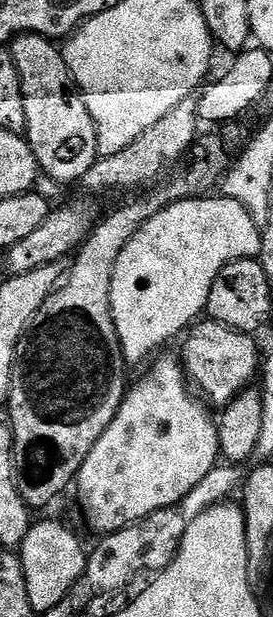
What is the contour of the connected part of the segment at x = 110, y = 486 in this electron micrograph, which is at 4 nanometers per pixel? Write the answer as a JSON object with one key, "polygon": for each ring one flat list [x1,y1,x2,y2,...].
{"polygon":[[164,355,154,358,151,363,153,368,134,387,132,384,126,390,116,417,111,425,107,425,99,441,95,441,91,453,87,453,77,474,75,487,78,487,77,499,81,502,81,511,85,514,86,521,95,530,101,531,102,536,114,534,157,510,173,507,183,501,203,477,218,466,222,458,217,432,218,420,214,416,212,419,208,411,210,408,204,402,197,403,196,397,189,392,191,383,182,360]]}

